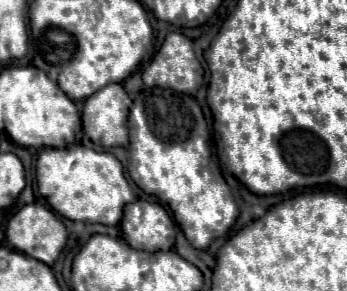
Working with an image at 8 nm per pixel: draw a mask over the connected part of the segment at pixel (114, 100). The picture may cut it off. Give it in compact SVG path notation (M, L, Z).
M108 84L96 96L84 102L82 126L84 134L96 146L128 146L128 110L132 106L130 96L120 84Z

